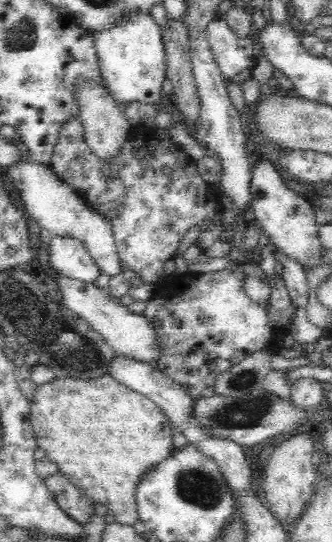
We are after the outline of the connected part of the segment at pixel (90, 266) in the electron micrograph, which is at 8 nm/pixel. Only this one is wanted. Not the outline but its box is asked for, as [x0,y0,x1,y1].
[45,236,100,285]

